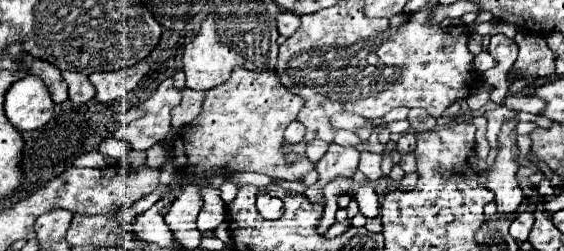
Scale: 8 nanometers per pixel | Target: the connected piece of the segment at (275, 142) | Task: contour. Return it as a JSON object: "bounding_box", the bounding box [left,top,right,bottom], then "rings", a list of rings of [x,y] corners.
{"bounding_box":[173,67,315,181],"rings":[[[237,67],[225,83],[207,91],[197,119],[177,133],[173,143],[173,163],[177,171],[185,173],[231,175],[235,172],[255,172],[287,181],[303,179],[315,169],[315,163],[307,157],[287,163],[283,153],[283,131],[297,119],[303,103],[305,101],[299,95],[283,89],[273,71],[255,73]]]}

